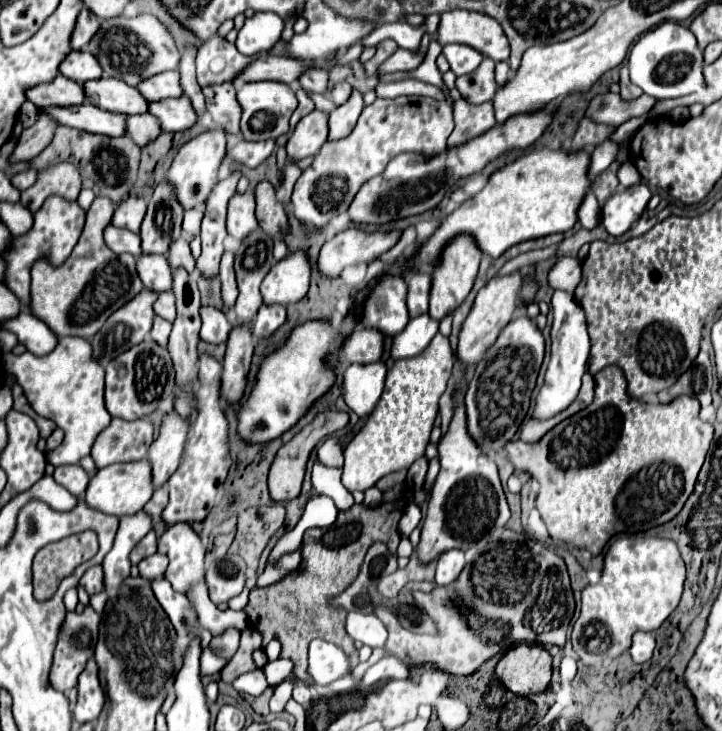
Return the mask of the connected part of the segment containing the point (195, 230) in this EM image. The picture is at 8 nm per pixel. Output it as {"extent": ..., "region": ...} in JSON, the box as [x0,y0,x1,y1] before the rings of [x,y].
{"extent":[184,209,204,237],"region":[[[190,209],[184,213],[184,233],[188,233],[188,237],[196,237],[200,233],[202,215],[204,215],[202,209]]]}

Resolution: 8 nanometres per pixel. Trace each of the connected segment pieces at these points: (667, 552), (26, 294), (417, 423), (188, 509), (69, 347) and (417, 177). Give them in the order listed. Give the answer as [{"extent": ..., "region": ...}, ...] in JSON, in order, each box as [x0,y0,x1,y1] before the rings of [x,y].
[{"extent":[572,537,684,665],"region":[[[662,537],[616,539],[604,555],[600,581],[582,591],[580,617],[572,629],[572,645],[580,661],[586,665],[586,653],[616,659],[630,647],[636,631],[656,631],[676,609],[684,577],[684,561],[674,541]]]},{"extent":[4,197,84,311],"region":[[[50,197],[42,209],[34,215],[32,229],[22,237],[12,237],[12,249],[4,255],[6,267],[6,285],[20,299],[22,311],[30,311],[30,267],[38,257],[48,257],[54,265],[60,265],[78,243],[78,237],[84,227],[84,211],[76,201],[64,201],[60,197]]]},{"extent":[342,333,454,491],"region":[[[440,333],[420,355],[394,361],[386,375],[386,387],[374,413],[352,439],[352,443],[344,449],[342,485],[348,491],[366,491],[374,487],[376,481],[384,475],[410,469],[410,465],[424,455],[438,413],[438,401],[448,387],[452,367],[454,353],[450,341]]]},{"extent":[162,353,232,523],"region":[[[202,353],[198,389],[196,389],[196,421],[188,433],[184,461],[168,481],[170,503],[162,513],[162,519],[168,523],[202,521],[208,515],[208,511],[216,505],[216,497],[222,493],[222,483],[226,479],[232,461],[226,445],[228,421],[220,409],[220,373],[222,373],[222,363],[208,353]]]},{"extent":[4,337,110,467],"region":[[[64,337],[58,341],[50,355],[34,355],[24,351],[22,355],[4,353],[4,369],[16,377],[32,409],[52,419],[60,429],[64,429],[64,441],[60,447],[46,453],[48,463],[54,467],[66,463],[78,463],[80,457],[90,455],[90,447],[96,435],[110,423],[110,413],[104,405],[104,369],[92,359],[92,345],[80,337]]]},{"extent":[348,109,554,227],"region":[[[544,109],[544,113],[532,113],[532,117],[512,117],[512,121],[504,121],[504,125],[496,125],[494,129],[488,129],[480,137],[466,141],[460,147],[446,147],[442,153],[430,159],[426,159],[422,153],[420,155],[402,153],[394,157],[384,173],[366,181],[362,189],[356,193],[348,209],[350,221],[358,227],[386,225],[390,221],[420,215],[434,209],[444,199],[444,195],[456,189],[460,179],[466,179],[482,171],[488,163],[500,159],[502,155],[514,149],[528,149],[548,129],[552,117],[554,117],[554,109]]]}]

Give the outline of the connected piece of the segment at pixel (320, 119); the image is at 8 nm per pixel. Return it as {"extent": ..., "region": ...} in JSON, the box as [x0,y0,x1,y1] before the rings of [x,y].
{"extent":[286,109,328,159],"region":[[[314,109],[306,115],[294,129],[294,135],[286,143],[288,157],[304,159],[308,155],[316,155],[316,151],[328,139],[328,113]]]}

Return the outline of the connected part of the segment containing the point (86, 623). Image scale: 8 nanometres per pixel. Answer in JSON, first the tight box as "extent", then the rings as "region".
{"extent":[50,605,100,693],"region":[[[90,605],[84,607],[82,613],[76,613],[76,611],[66,613],[64,625],[60,627],[60,633],[58,633],[58,645],[54,651],[54,665],[50,671],[50,683],[56,691],[66,693],[78,685],[78,675],[84,671],[84,665],[88,663],[88,659],[94,657],[98,623],[100,623],[100,615]]]}

